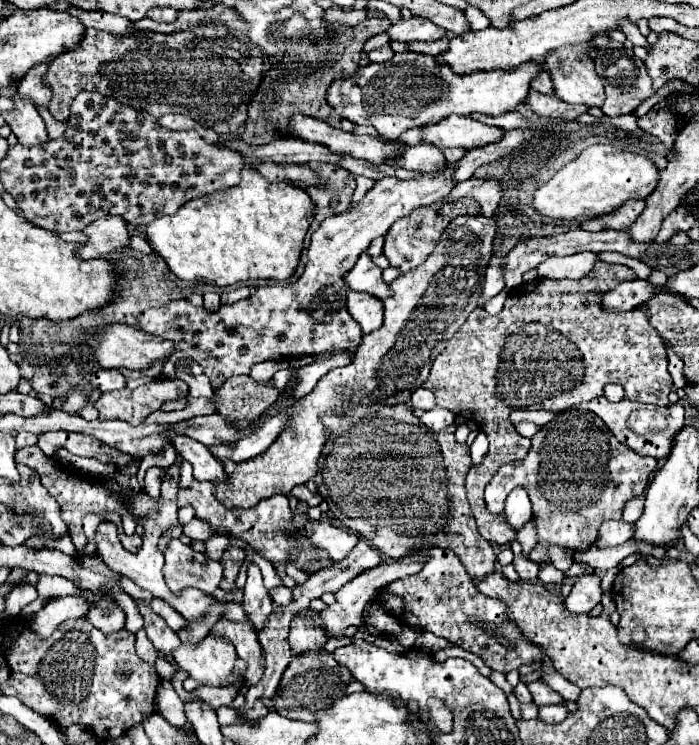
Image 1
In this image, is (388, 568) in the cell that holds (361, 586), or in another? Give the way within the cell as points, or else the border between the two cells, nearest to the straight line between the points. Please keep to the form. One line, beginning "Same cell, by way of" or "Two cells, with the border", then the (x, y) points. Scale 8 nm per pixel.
Same cell, by way of (376, 582)

